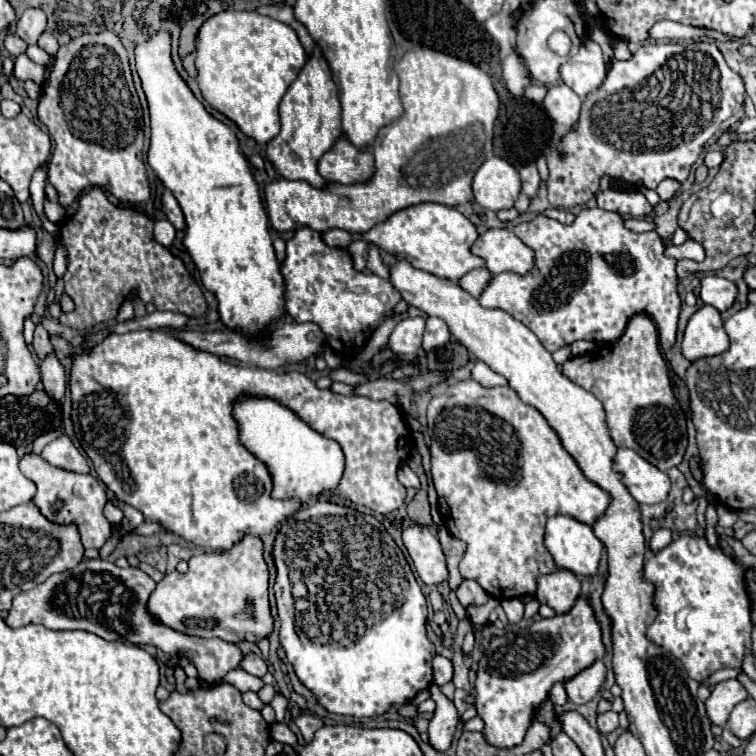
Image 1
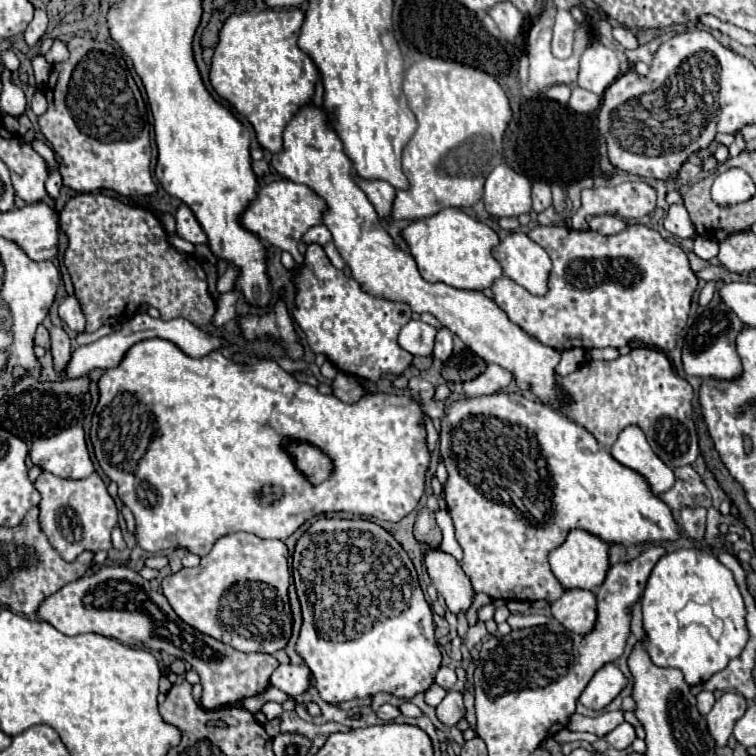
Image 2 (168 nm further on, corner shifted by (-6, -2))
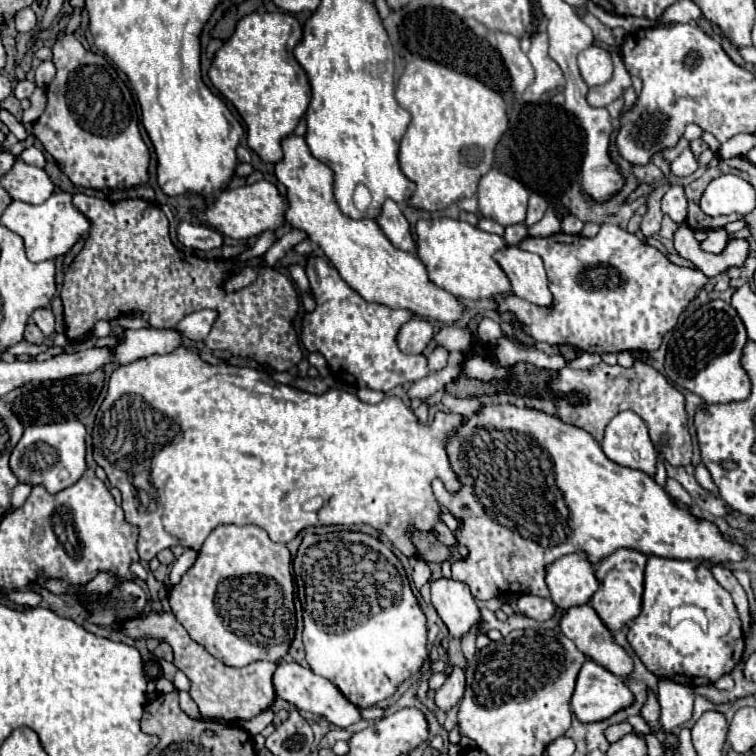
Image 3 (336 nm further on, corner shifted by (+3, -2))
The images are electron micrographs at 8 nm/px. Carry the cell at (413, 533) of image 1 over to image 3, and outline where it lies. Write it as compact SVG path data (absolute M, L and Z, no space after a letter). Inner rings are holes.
M445 576L433 580L431 600L437 614L455 638L461 638L475 622L479 622L479 608L465 582L455 582L453 578Z

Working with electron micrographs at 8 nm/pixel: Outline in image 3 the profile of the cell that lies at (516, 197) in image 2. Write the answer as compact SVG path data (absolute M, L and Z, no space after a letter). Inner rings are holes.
M495 168L483 174L479 180L479 214L499 222L501 226L525 222L527 198L529 192L525 186L521 186L521 182Z

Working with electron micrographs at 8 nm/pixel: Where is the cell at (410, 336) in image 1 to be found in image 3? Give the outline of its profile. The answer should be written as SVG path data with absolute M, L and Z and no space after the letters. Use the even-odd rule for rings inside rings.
M413 316L407 324L401 326L397 334L397 344L399 350L405 354L421 354L425 346L431 342L431 338L433 338L431 322L421 316Z

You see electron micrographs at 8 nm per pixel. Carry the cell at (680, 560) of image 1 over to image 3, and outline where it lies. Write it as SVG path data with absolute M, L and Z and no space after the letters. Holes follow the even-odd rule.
M649 556L647 568L645 568L645 590L643 590L643 602L641 602L641 614L633 620L633 626L627 634L629 644L633 646L635 654L641 658L641 662L657 676L667 678L677 684L685 686L701 686L701 684L713 684L723 674L729 674L733 666L743 656L743 632L741 632L741 620L737 614L737 608L733 604L731 594L713 578L711 570L705 564L699 564L697 560L671 560L661 556ZM681 604L695 604L705 610L709 618L709 630L677 630L669 626L669 610L681 606Z

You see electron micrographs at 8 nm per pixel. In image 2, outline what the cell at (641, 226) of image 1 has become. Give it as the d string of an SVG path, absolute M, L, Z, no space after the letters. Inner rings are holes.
M594 216L588 224L594 232L600 232L600 234L618 234L626 226L626 222L616 216Z

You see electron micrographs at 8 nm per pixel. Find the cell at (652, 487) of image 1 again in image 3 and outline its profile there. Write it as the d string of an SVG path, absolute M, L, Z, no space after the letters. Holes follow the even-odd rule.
M621 412L607 424L601 448L609 460L621 466L641 470L651 478L657 474L657 454L645 422L635 412Z

